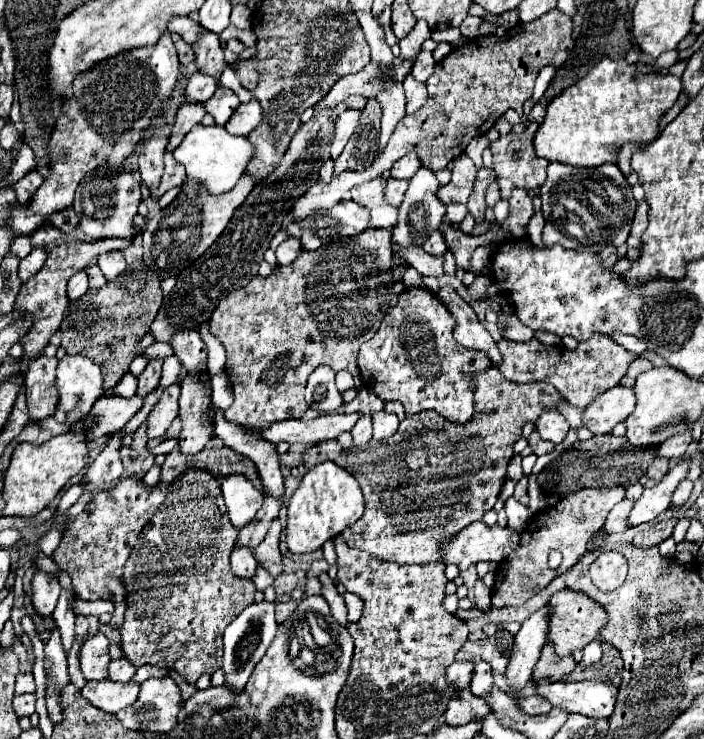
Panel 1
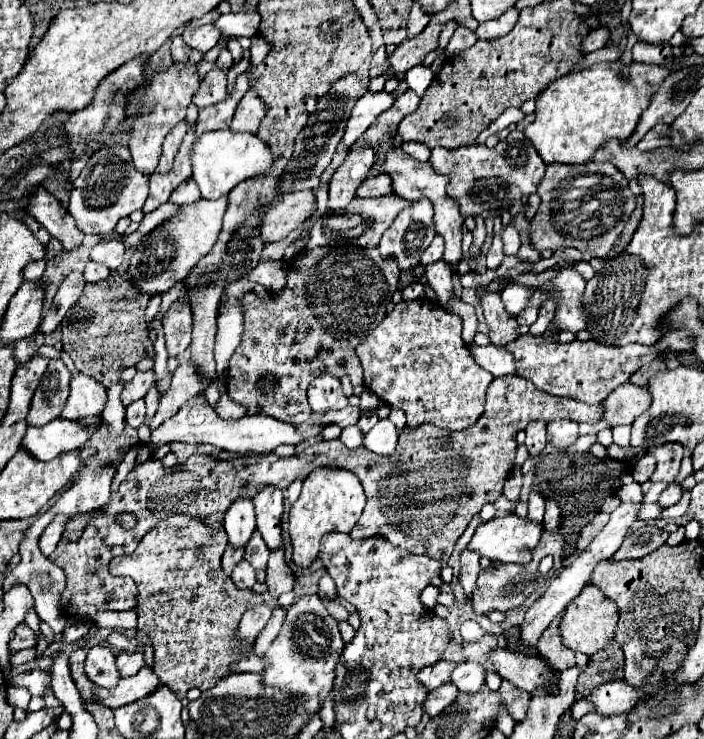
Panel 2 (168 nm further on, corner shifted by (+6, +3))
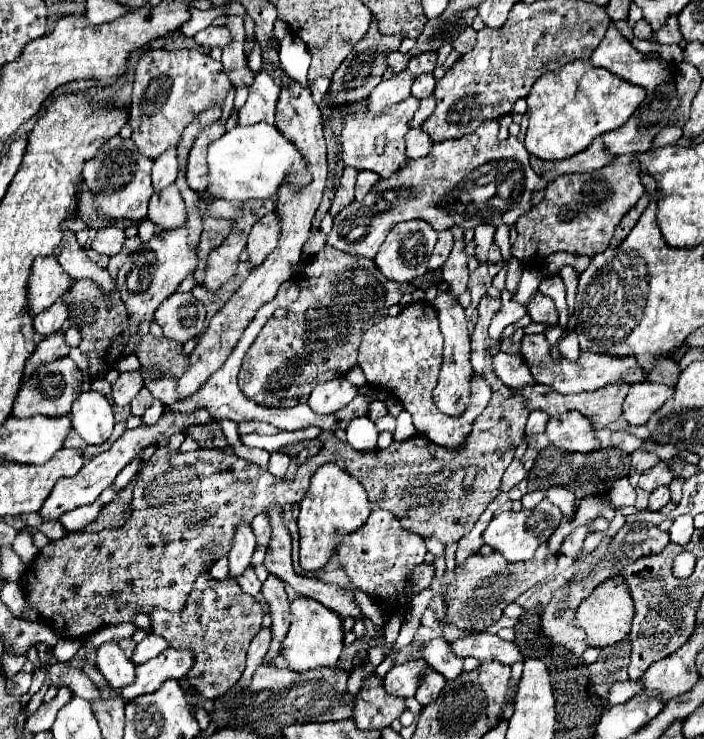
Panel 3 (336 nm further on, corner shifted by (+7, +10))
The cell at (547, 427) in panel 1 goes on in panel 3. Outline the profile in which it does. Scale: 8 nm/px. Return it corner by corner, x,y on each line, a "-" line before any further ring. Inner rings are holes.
577,411
563,413
561,417
551,417
547,423
545,433
527,437
529,447
547,447
555,445
561,451
579,451
589,453
599,449
599,441
593,437
593,425
587,417
583,417

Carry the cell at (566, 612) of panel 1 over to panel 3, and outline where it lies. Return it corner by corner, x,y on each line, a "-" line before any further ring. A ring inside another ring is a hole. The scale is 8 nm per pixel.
617,577
607,579
601,585
595,587
595,591
577,607
575,613
575,625
585,631
585,639
589,641
589,647
607,647
627,637
629,625
633,619
633,601
629,597
629,591
625,589
625,581

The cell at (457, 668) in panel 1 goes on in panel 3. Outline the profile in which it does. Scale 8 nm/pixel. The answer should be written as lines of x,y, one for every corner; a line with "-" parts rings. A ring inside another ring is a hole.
423,659
409,661
409,663
403,663
403,665
395,665
385,675
385,689
389,689
389,693
393,693
393,695
413,697
415,695
415,689
421,683
421,677
429,669
431,669
429,663
425,663

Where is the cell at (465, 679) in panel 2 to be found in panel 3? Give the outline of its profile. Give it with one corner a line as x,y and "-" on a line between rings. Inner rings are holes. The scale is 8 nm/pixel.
445,639
427,641
423,649
423,659
445,679
455,679
463,673
463,659
453,655
453,649

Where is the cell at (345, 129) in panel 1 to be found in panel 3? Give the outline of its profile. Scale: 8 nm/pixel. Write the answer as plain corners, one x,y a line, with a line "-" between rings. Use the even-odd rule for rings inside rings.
395,73
391,79
381,81
367,97
367,105
365,105
367,113
379,115
385,107
395,105
397,101
403,101
405,97
409,97
409,89
411,89
413,79
415,77
409,73

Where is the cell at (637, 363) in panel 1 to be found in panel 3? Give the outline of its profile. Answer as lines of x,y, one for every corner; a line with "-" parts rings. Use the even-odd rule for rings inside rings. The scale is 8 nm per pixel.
663,357
663,359
657,359
653,369
645,373
645,379
651,381
651,383
665,383
665,385
675,385
677,377
679,377
679,365
669,359
669,357

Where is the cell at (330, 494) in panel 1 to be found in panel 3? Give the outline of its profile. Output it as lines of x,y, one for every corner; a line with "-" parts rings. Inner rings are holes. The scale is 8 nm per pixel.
333,463
321,465
311,477
311,485
301,501
301,513
297,519
299,535
301,535
299,557
303,571
321,569
327,563
327,559
333,555
337,535
359,529
367,521
369,513
371,513
369,501
363,485
339,465

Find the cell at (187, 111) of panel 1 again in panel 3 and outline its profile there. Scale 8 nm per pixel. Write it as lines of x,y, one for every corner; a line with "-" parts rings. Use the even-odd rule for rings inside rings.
169,147
161,157
153,163
153,189
161,191
163,187
171,185
177,177
177,147

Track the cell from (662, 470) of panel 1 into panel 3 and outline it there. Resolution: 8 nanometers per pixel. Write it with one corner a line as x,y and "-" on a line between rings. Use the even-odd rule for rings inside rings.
641,449
633,451
633,453
631,453
631,473
629,473
629,481
631,481
631,485
637,487
641,473
647,471
647,469
651,469
651,467
657,465
659,461
661,461
661,459
659,459
657,455
649,453
649,451
641,451

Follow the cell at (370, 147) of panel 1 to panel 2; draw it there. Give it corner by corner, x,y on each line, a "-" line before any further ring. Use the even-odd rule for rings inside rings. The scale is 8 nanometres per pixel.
358,138
356,144
348,150
344,164
336,170
330,182
328,208
330,212
342,210
354,200
358,186
368,178
368,172
374,164
374,152
368,146
362,146
364,140

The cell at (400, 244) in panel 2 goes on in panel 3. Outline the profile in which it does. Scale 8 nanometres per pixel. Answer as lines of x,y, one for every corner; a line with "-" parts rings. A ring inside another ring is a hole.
421,219
403,221
403,223
397,223
389,231
385,243
381,245
381,249
379,249
379,253
375,255
373,261
375,261
375,265
381,269
381,273
385,277
389,277
389,279
393,279
397,283
407,283
413,277
419,277
419,275
423,275
427,271
425,261
433,253
435,241
437,241
437,231
429,223
425,223

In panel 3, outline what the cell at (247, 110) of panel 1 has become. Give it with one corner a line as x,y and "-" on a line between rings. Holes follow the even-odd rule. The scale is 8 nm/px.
257,73
253,85
249,87
249,97
239,109
239,125
255,123
275,123
275,105
279,99
279,85
271,81
267,73

